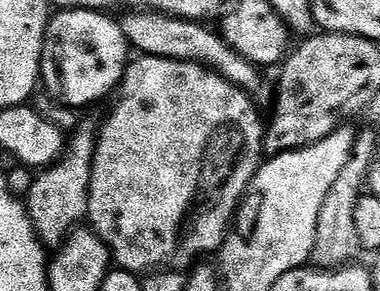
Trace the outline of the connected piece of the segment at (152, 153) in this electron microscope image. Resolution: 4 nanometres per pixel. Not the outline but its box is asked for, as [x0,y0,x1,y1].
[87,55,264,274]

